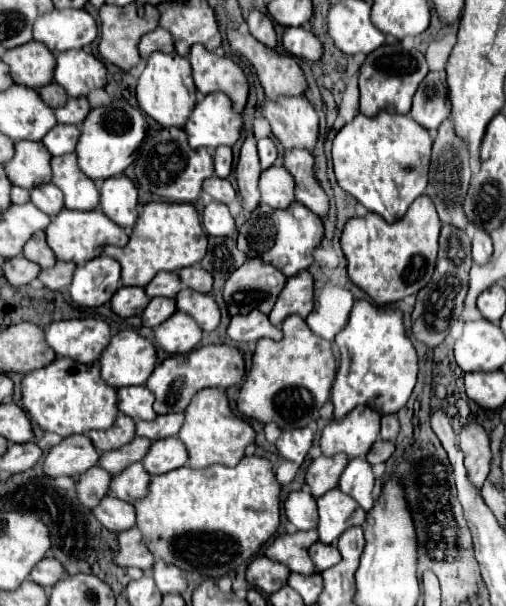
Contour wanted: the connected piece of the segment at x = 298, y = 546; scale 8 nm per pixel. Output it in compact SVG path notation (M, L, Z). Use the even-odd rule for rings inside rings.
M295 531L279 535L265 551L265 555L273 561L287 565L293 573L313 575L317 569L309 559L309 547L317 543L317 531Z

